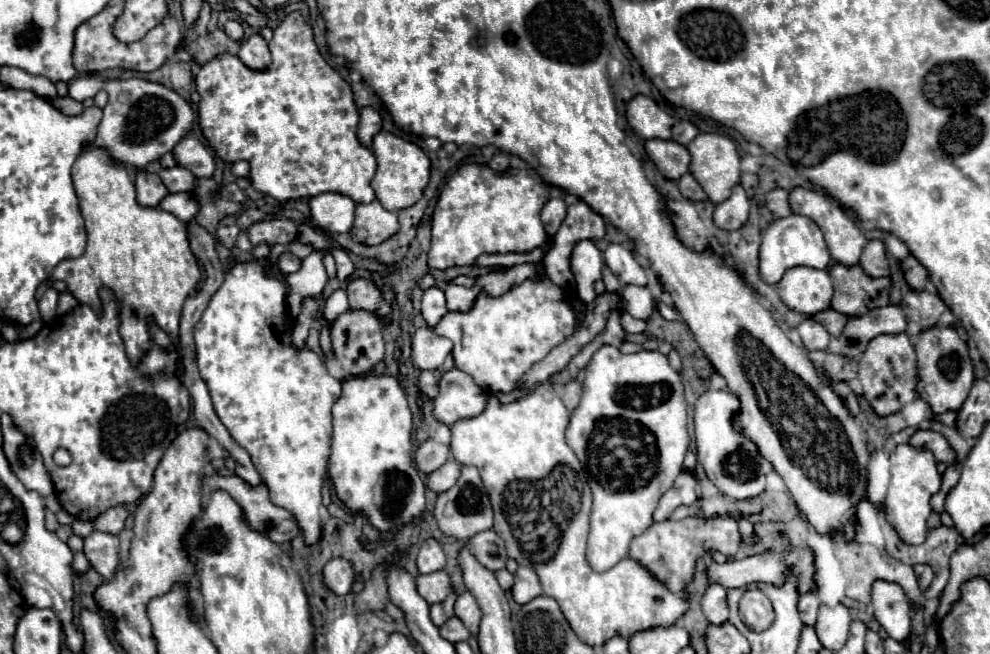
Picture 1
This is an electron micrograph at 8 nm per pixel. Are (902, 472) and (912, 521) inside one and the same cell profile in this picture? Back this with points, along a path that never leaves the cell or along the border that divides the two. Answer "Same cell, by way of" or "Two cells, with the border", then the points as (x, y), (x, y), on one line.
Same cell, by way of (914, 507)

